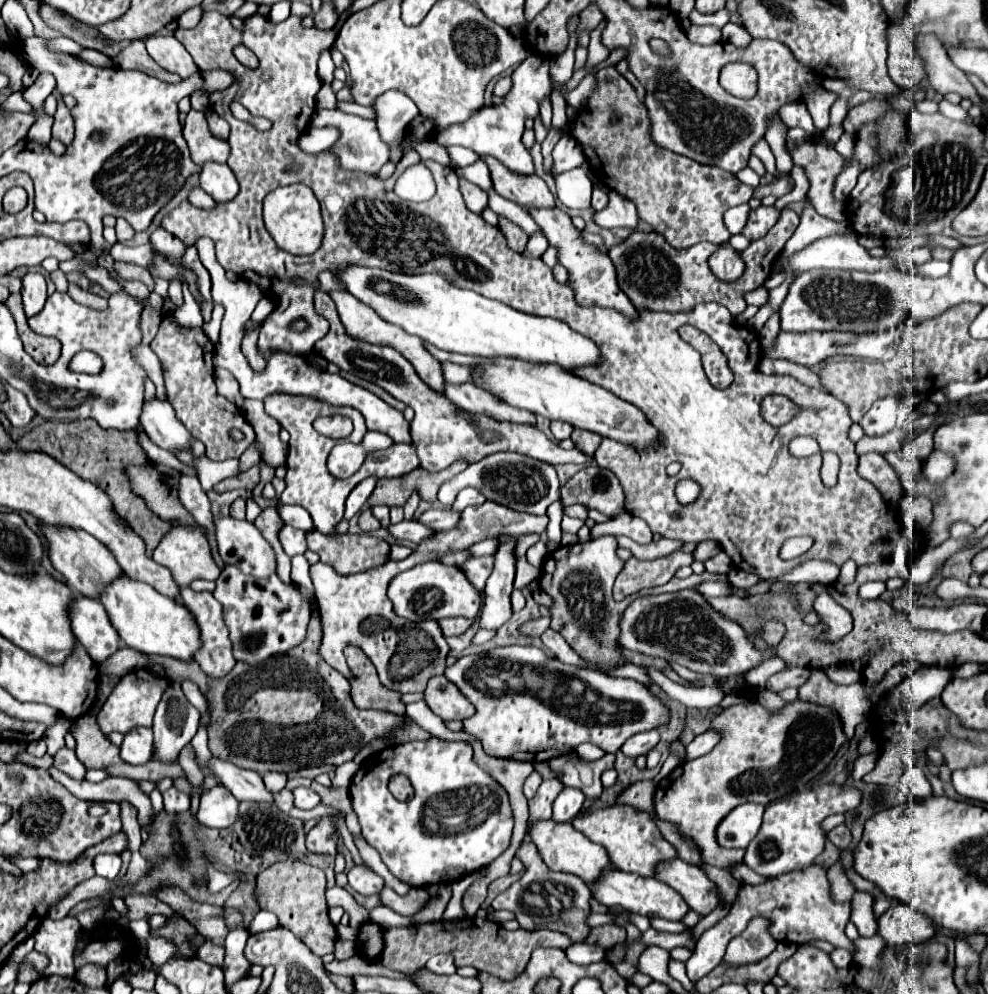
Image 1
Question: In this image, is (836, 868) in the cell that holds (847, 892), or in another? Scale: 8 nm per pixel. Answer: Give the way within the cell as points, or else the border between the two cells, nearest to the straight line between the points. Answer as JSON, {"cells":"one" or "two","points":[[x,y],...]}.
{"cells":"one","points":[[838,880]]}

